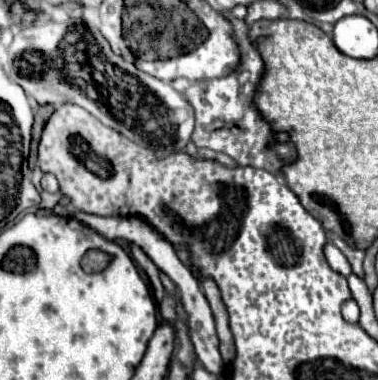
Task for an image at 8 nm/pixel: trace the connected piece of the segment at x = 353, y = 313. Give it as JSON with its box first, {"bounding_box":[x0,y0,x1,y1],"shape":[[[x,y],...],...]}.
{"bounding_box":[343,300,359,324],"shape":[[[349,300],[343,304],[343,318],[349,322],[349,324],[355,324],[359,320],[359,306],[355,300]]]}

